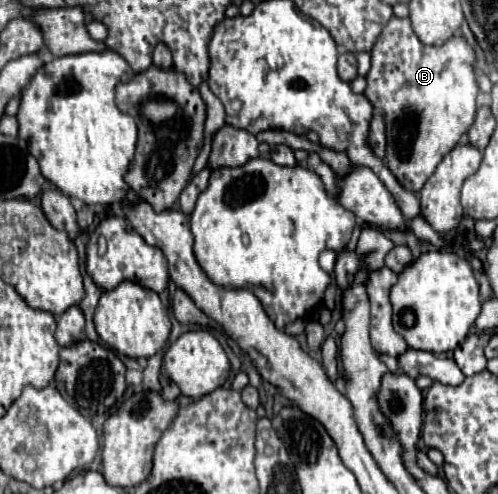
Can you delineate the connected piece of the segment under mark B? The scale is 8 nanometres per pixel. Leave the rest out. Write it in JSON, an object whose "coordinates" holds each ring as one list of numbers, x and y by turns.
{"coordinates":[[393,16,379,34,371,50,371,70,367,74,365,96,377,110,383,112,387,132,387,166,407,190,419,192,427,182,427,178,435,172,443,156,457,146,459,138,475,122,477,112,475,100,479,94,479,86,473,64,475,64,475,50,461,34,451,36,443,46,427,46,415,36,409,18,397,16]]}

